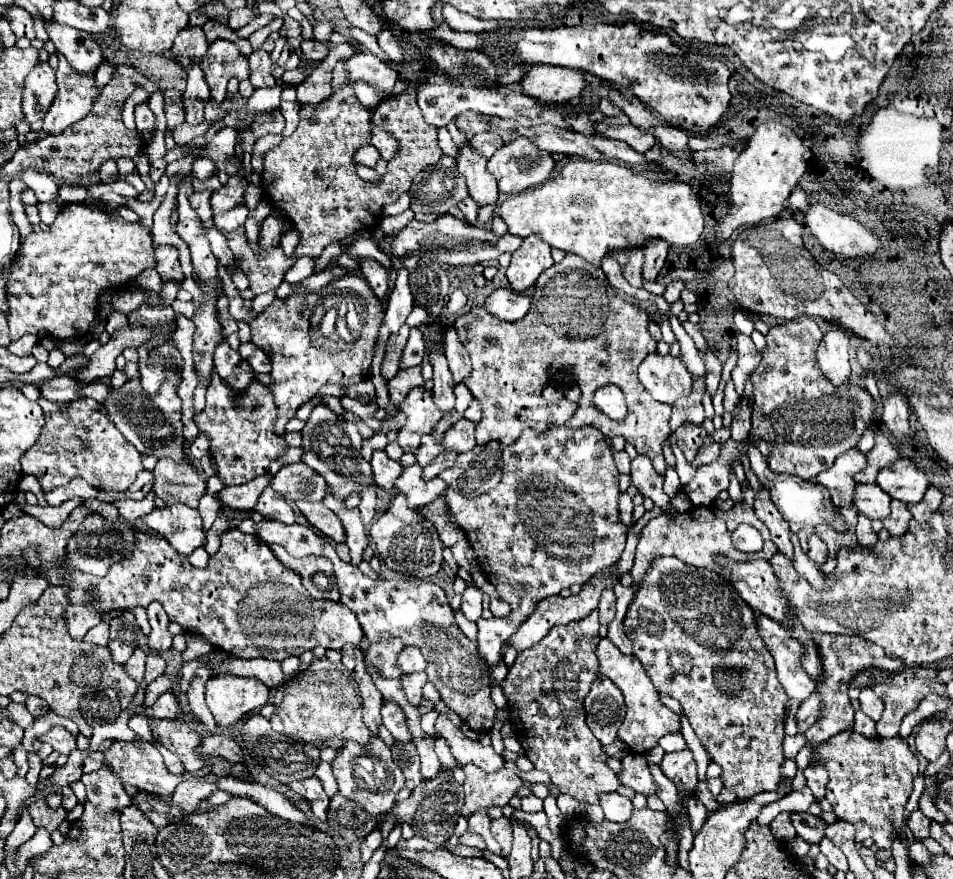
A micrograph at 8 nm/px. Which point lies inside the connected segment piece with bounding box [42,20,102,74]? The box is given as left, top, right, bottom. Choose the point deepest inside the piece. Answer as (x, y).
(80, 49)

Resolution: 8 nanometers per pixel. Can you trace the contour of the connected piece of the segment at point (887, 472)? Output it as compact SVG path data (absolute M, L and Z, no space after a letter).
M900 458L892 466L880 470L878 486L900 502L920 502L928 490L928 476L912 458Z

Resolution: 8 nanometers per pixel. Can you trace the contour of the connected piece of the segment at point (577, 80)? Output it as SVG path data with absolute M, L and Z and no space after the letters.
M544 64L528 66L524 78L520 80L520 86L526 96L538 98L546 104L564 104L582 94L586 80L582 70Z

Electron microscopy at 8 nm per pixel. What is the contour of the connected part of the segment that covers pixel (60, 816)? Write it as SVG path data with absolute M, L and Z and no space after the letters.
M40 794L38 800L34 800L34 802L28 804L28 812L30 812L30 816L32 816L32 820L34 820L36 826L44 826L44 828L48 828L48 830L58 828L58 826L66 820L66 814L68 814L64 808L50 810L50 808L46 806L44 794Z

